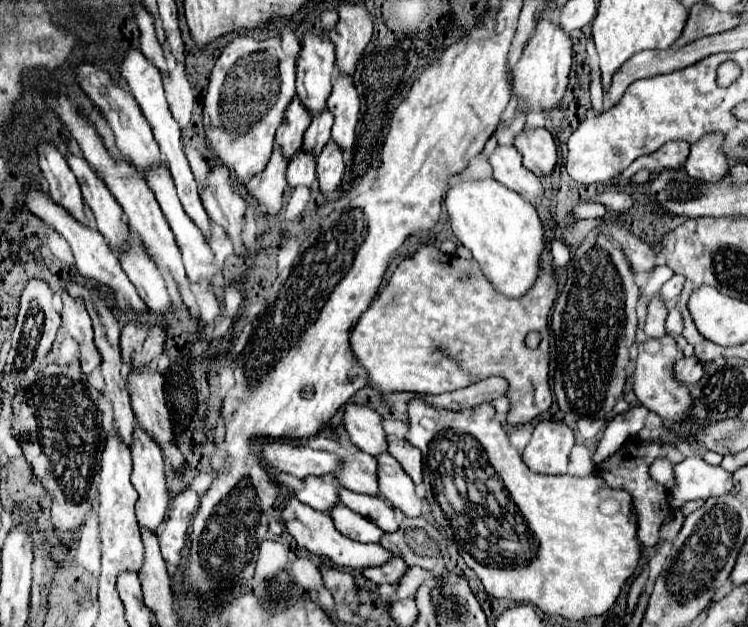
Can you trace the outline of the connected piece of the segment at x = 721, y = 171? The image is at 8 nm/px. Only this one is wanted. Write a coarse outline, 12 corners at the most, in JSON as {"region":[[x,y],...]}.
{"region":[[723,133],[691,145],[683,169],[715,183],[729,171]]}

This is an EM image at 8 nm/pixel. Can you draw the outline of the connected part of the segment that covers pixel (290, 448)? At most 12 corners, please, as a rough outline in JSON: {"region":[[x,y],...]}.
{"region":[[291,441],[263,443],[277,471],[305,479],[335,473],[339,455]]}

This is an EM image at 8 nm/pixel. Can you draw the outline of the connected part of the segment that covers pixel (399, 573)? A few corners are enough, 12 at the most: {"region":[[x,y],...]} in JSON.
{"region":[[393,557],[381,565],[375,581],[399,583],[407,573],[407,563]]}

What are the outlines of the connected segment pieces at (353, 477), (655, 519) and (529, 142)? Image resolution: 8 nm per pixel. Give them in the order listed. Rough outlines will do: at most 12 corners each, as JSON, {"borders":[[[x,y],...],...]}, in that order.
{"borders":[[[359,451],[335,475],[345,489],[379,495],[377,459]],[[661,441],[627,443],[597,469],[633,497],[637,537],[659,541],[669,513],[665,487],[649,477],[657,457],[683,459]],[[523,129],[513,145],[537,177],[553,171],[557,147],[547,129]]]}

